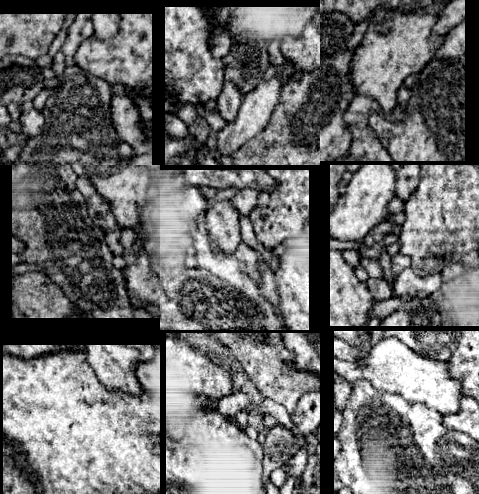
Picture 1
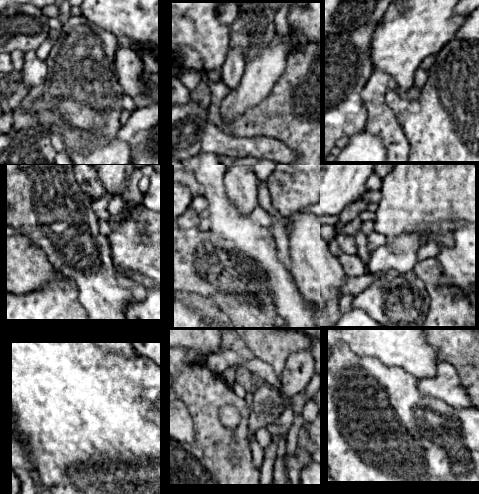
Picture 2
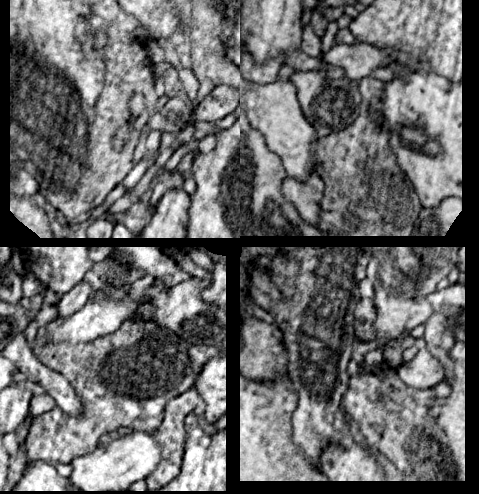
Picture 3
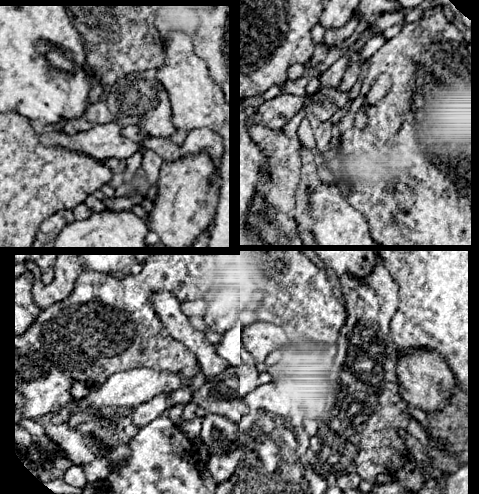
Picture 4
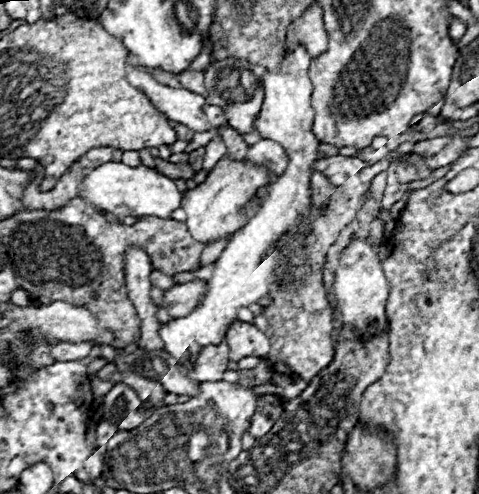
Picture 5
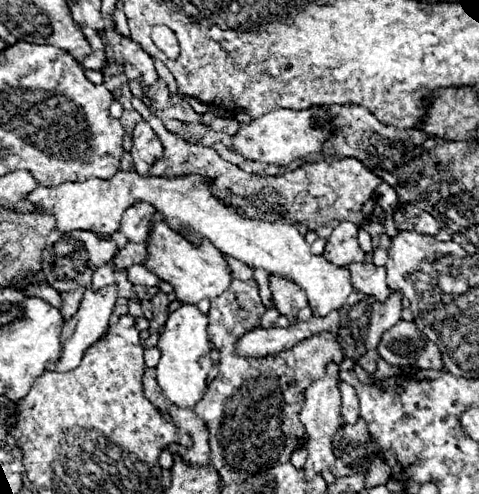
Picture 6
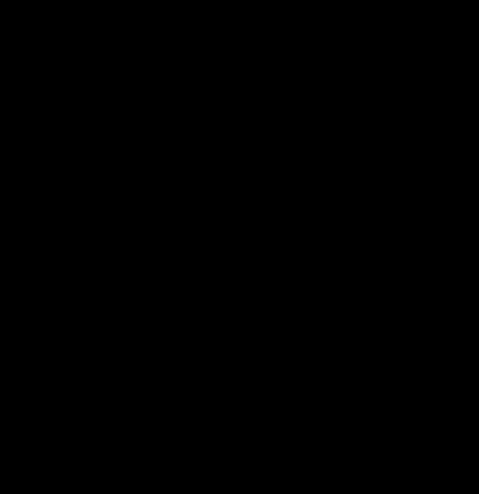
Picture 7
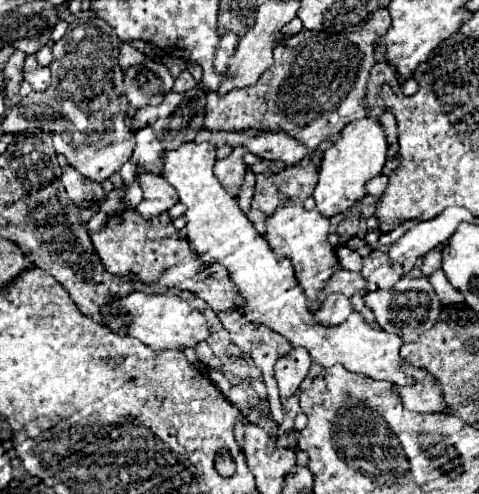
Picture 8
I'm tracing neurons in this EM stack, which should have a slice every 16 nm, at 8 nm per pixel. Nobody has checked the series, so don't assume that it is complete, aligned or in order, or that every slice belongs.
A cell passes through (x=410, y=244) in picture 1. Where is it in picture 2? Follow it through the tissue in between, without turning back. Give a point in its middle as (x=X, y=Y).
(x=477, y=134)

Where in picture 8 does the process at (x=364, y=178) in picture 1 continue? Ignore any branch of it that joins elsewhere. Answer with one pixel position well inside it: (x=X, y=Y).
(x=359, y=157)

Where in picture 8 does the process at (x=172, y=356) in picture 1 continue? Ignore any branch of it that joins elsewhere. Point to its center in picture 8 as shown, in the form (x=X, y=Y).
(x=161, y=322)

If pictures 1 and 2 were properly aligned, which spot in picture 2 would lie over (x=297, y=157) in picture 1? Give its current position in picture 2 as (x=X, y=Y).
(x=299, y=129)

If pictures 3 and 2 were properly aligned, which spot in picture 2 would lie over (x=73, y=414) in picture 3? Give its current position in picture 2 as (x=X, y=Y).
(x=295, y=162)

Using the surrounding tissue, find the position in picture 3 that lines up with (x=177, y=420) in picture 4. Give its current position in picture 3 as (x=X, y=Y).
(x=47, y=290)

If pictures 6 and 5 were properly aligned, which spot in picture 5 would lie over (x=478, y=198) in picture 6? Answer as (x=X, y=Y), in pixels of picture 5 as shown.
(x=281, y=480)

